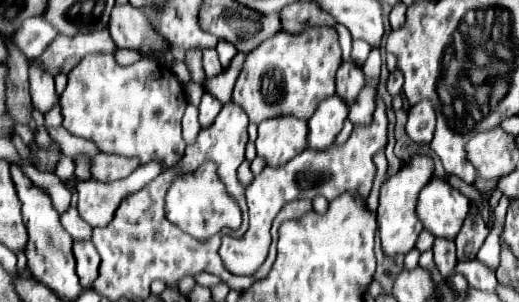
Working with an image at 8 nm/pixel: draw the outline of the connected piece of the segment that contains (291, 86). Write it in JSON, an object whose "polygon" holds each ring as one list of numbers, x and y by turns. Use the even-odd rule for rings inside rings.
{"polygon":[[310,27,295,35,281,31,247,55,231,101,245,109,251,123,287,115,307,121,321,101,335,95,333,79,339,65,341,47,334,27]]}

